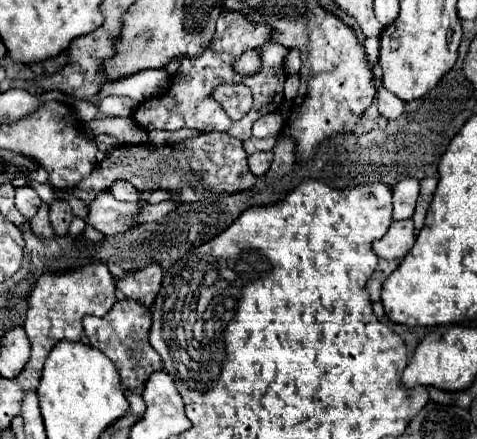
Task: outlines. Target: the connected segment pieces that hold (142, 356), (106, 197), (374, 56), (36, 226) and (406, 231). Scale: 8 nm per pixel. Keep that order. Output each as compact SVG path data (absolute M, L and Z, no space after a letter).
M132 299L116 301L114 307L106 317L84 317L84 333L88 337L88 343L94 349L100 349L120 371L120 379L128 389L136 389L148 381L148 377L156 371L162 371L162 359L148 343L148 331L150 331L150 309L146 309L142 303L136 303Z
M98 193L90 205L88 223L94 225L102 235L116 235L132 227L132 217L140 211L144 201L128 205L116 201L110 193Z
M366 39L366 41L362 43L362 47L366 49L368 67L374 69L374 65L378 63L378 55L380 55L380 39Z
M42 203L36 217L30 221L30 227L38 237L54 237L52 229L48 229L48 211L50 211L50 207L46 203Z
M412 219L408 221L392 221L388 233L374 241L372 249L378 257L382 259L402 259L414 245L416 235L414 235L414 223Z

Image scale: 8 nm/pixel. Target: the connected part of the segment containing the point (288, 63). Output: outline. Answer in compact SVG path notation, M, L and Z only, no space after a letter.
M290 49L286 61L284 61L284 69L288 75L296 75L300 71L300 51L298 49Z

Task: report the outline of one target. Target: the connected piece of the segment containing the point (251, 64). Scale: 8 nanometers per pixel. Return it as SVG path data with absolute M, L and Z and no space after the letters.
M250 49L244 53L244 57L240 57L240 61L236 63L236 69L238 73L244 73L244 75L252 75L260 69L260 57L258 57L258 49Z

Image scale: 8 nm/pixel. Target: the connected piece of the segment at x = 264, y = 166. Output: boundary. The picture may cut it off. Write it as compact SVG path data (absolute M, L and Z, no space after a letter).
M266 151L266 153L254 153L248 157L248 165L250 165L250 171L260 177L264 175L268 169L270 169L270 163L272 163L272 153Z

